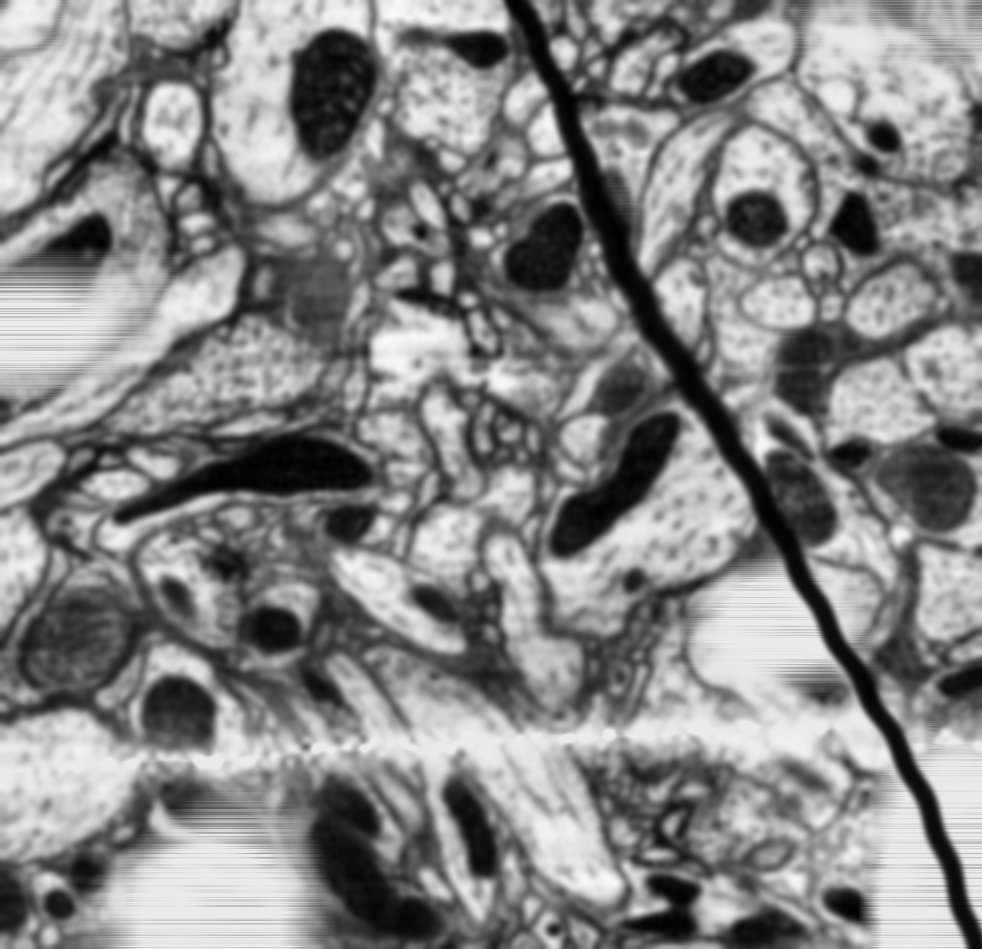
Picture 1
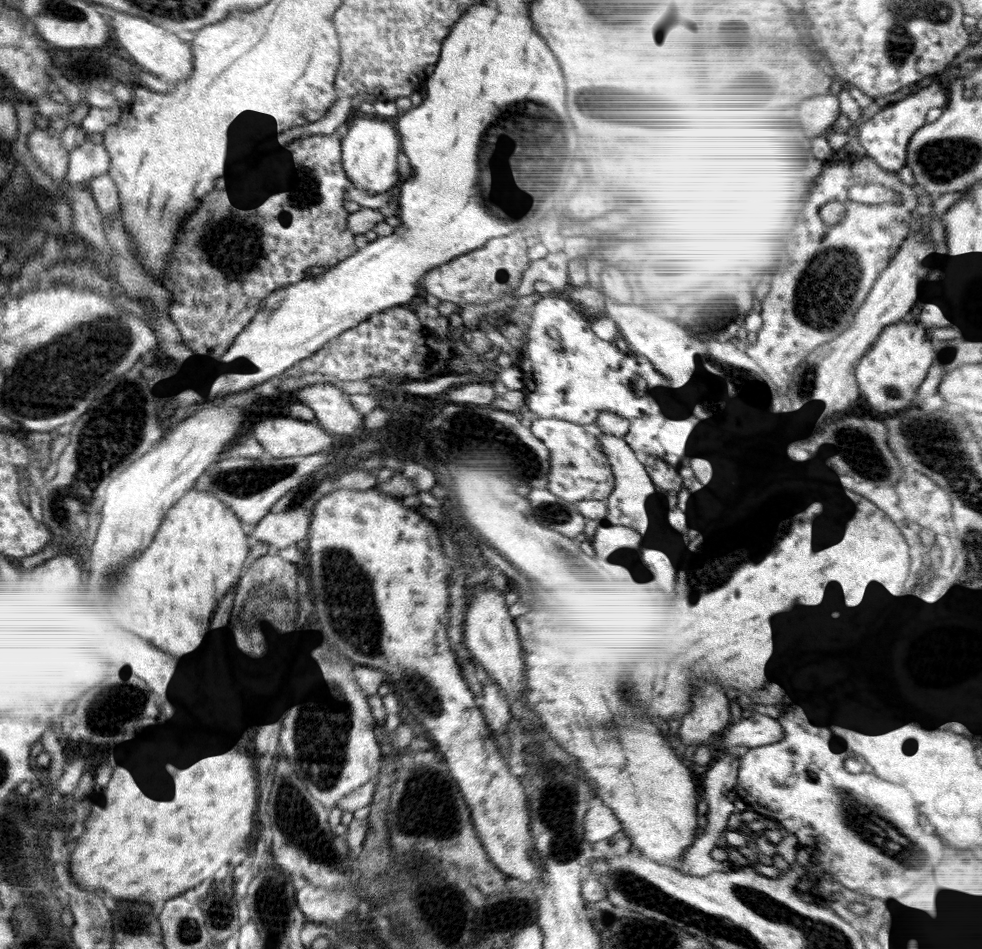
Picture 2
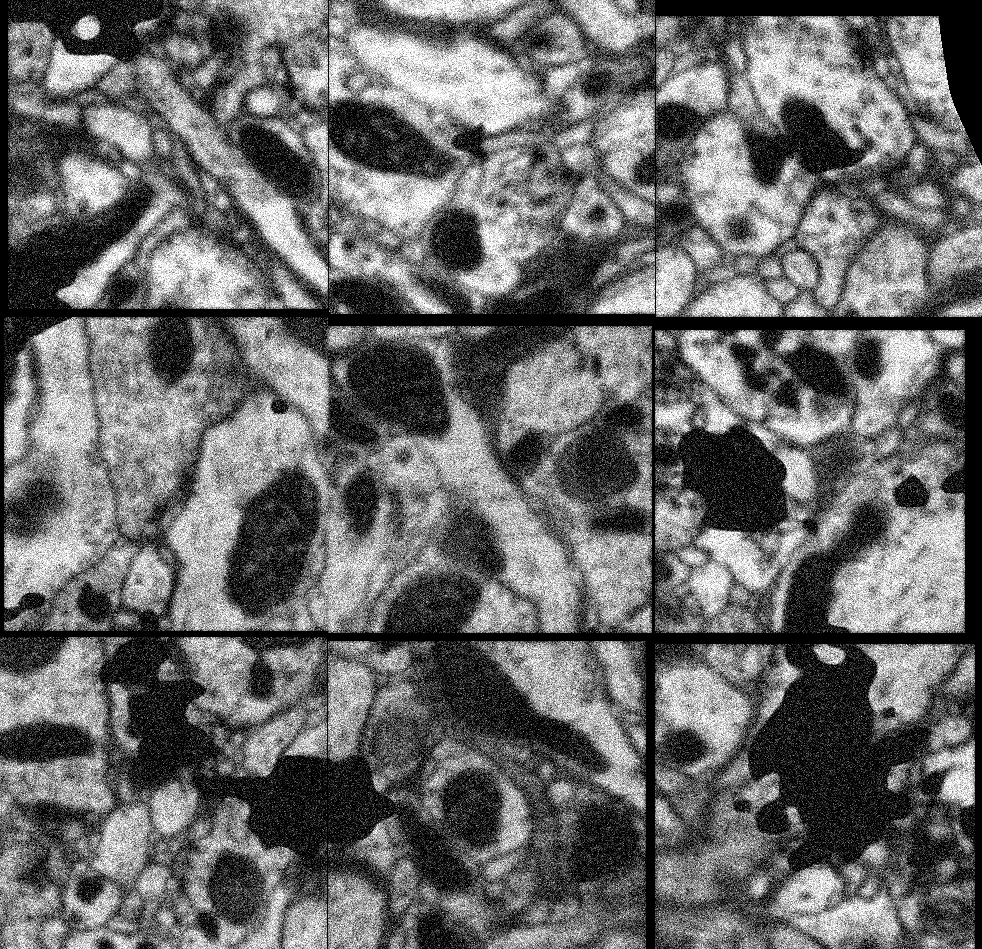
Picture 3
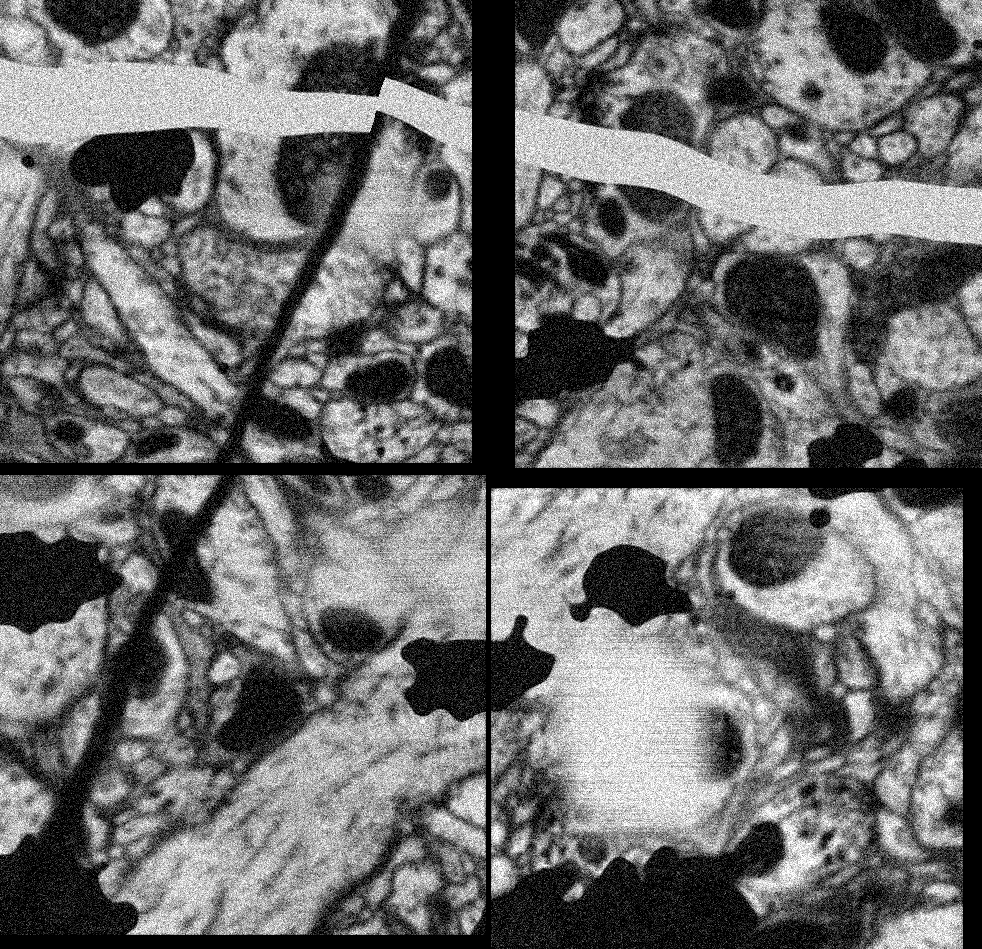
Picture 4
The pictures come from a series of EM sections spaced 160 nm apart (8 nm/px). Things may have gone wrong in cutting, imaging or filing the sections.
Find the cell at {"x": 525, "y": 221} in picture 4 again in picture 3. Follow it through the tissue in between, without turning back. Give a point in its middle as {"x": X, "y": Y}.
{"x": 123, "y": 851}

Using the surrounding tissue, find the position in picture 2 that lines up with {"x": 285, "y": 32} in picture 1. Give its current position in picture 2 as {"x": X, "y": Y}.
{"x": 483, "y": 84}

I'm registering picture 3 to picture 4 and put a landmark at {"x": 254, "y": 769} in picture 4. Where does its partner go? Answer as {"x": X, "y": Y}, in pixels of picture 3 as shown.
{"x": 585, "y": 893}

